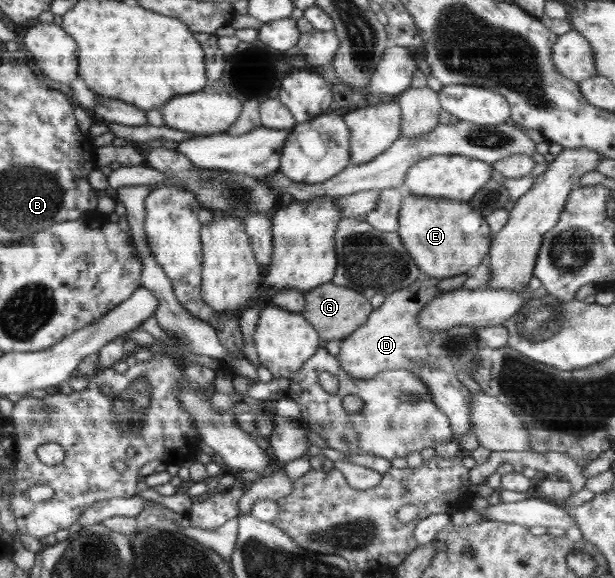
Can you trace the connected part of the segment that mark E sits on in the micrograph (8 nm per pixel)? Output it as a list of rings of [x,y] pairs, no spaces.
[[[411,194],[402,199],[397,232],[409,257],[422,275],[438,280],[460,276],[476,268],[476,265],[480,265],[489,256],[493,239],[483,213],[475,211],[467,202]]]

